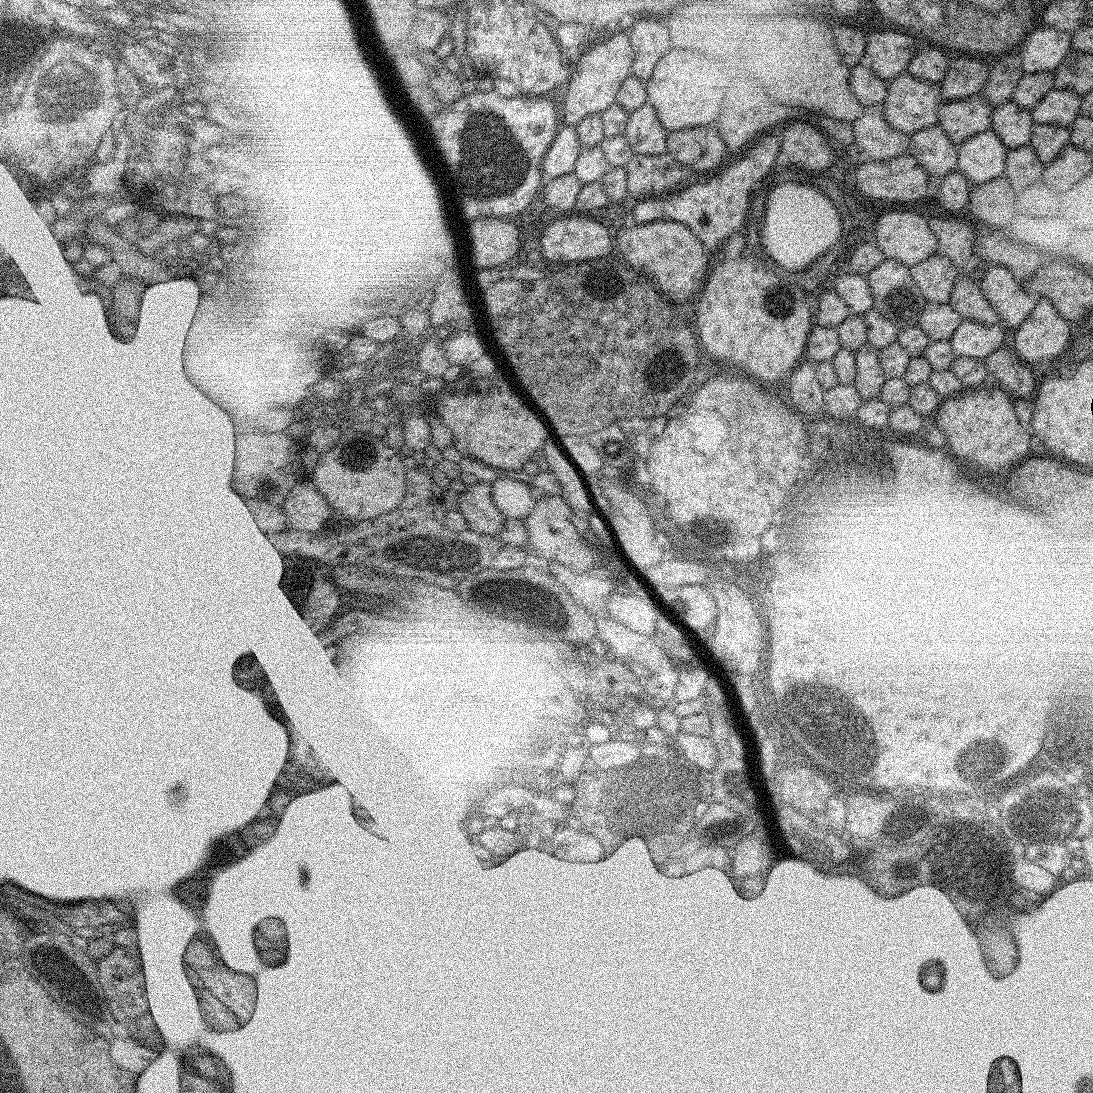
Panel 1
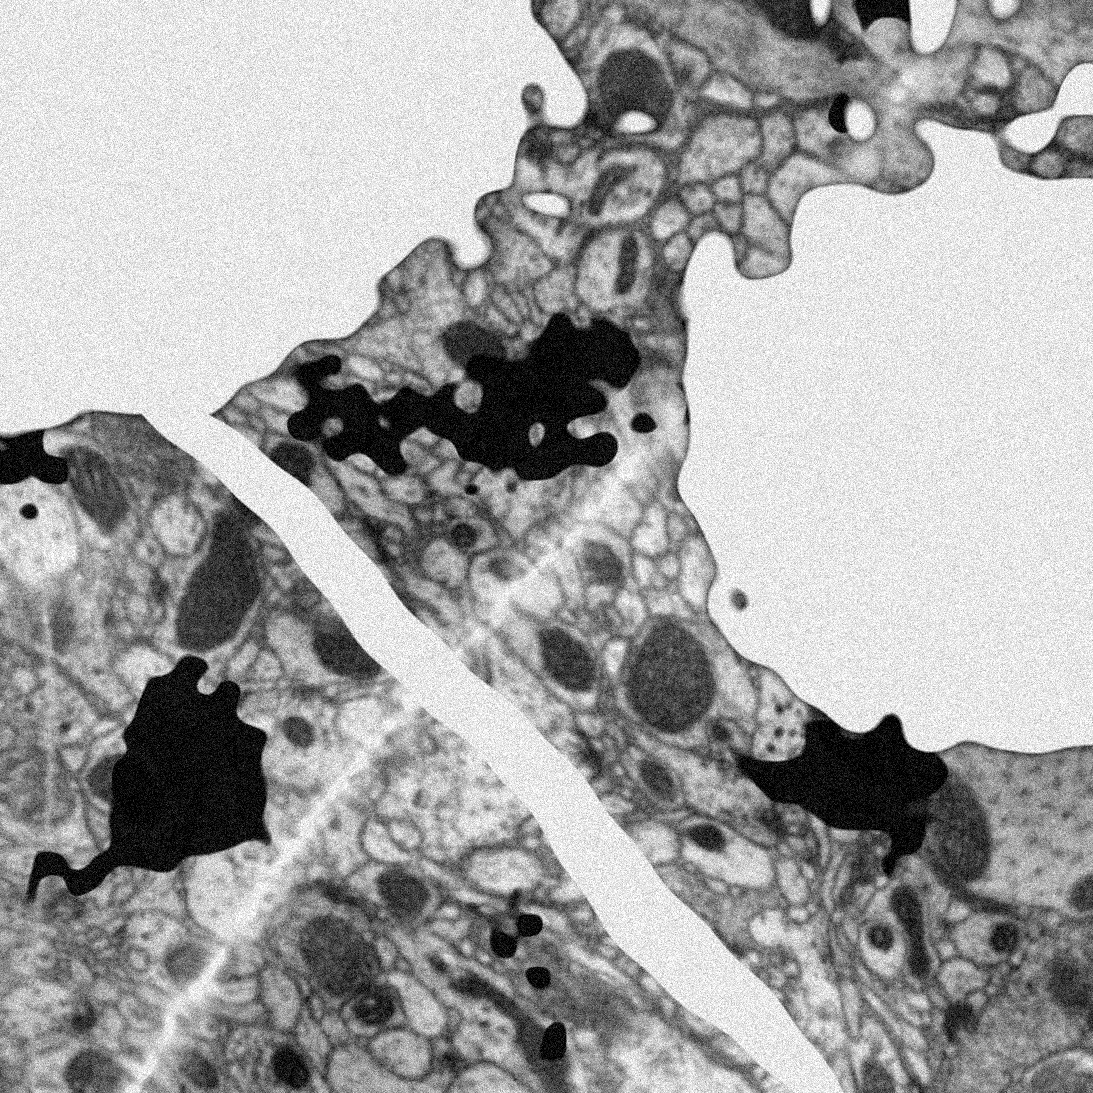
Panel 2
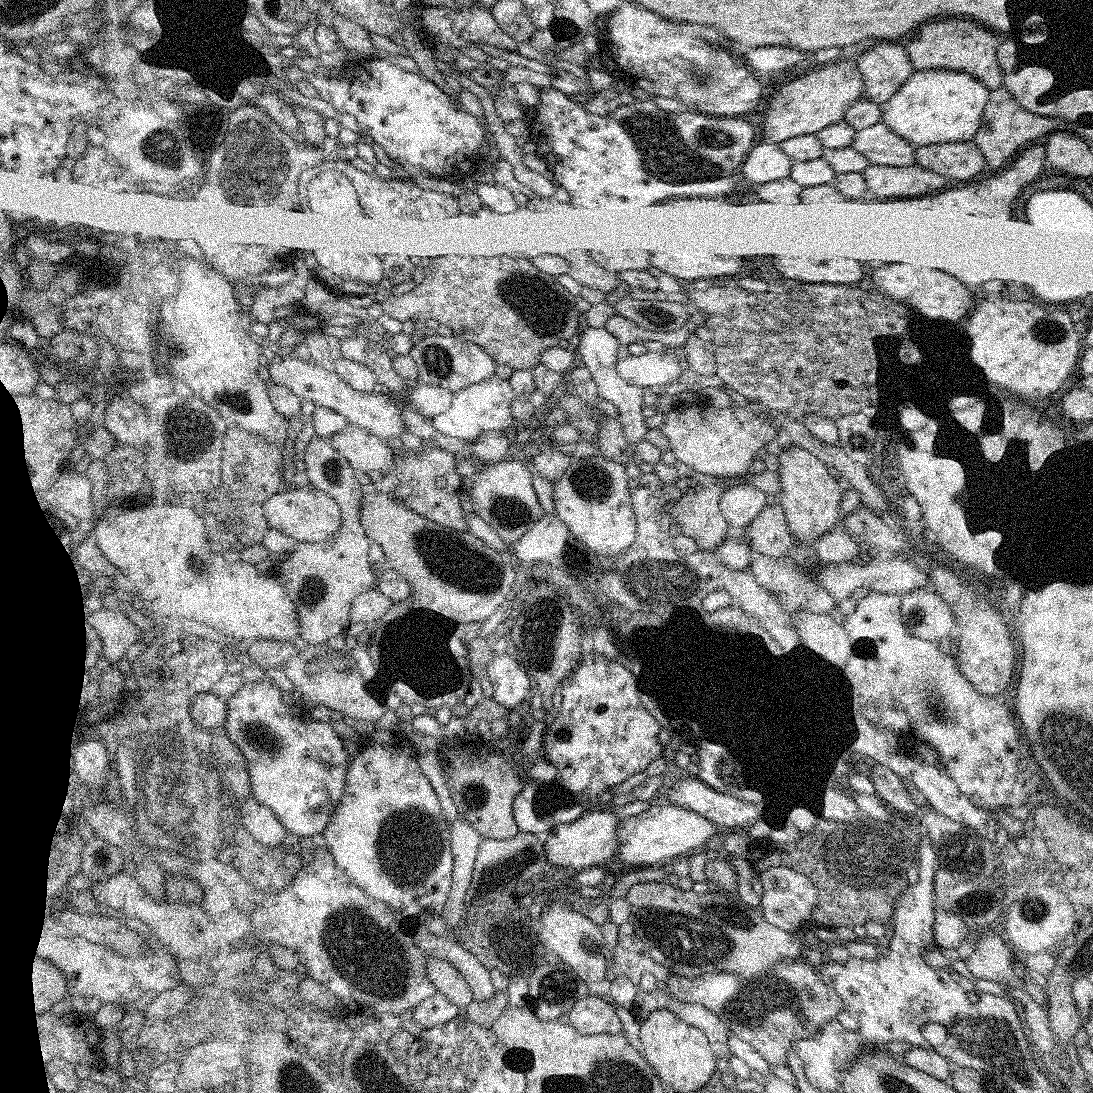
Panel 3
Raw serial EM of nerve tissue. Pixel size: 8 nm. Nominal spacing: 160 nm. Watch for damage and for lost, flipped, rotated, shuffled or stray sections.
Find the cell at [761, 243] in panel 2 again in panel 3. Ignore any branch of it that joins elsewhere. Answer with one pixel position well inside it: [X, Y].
[888, 150]

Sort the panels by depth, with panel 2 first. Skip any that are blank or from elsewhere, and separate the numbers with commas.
2, 3, 1

